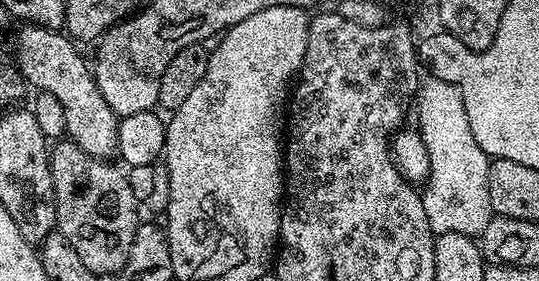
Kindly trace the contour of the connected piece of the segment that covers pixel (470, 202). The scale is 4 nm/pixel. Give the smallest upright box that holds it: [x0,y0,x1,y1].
[413,79,493,239]

